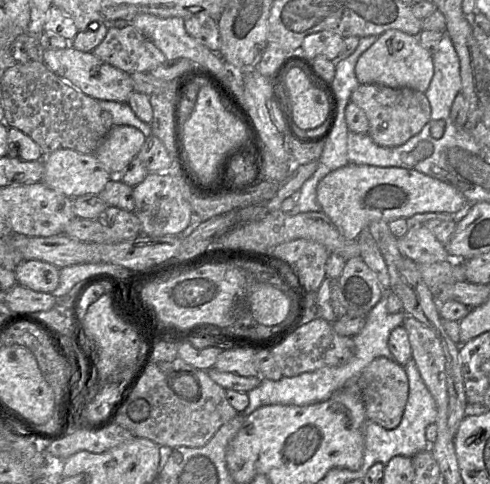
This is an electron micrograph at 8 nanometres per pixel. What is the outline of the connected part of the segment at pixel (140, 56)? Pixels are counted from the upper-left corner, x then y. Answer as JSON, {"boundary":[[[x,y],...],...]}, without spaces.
{"boundary":[[[131,24],[122,28],[109,28],[103,41],[93,49],[92,53],[104,62],[128,74],[134,72],[149,72],[167,61],[164,53]]]}

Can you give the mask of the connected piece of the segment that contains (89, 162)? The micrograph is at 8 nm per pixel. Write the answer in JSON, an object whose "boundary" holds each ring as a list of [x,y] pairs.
{"boundary":[[[63,148],[45,156],[42,161],[44,174],[40,182],[69,198],[98,195],[112,178],[94,154]]]}

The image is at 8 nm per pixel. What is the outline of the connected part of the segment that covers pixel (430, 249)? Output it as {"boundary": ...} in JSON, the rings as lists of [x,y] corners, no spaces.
{"boundary":[[[424,226],[408,230],[405,236],[398,238],[398,248],[407,258],[420,264],[432,264],[442,261],[463,262],[452,258],[445,245],[437,240],[433,233]]]}

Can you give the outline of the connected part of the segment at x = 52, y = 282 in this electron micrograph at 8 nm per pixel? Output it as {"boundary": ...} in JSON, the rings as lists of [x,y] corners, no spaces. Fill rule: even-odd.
{"boundary":[[[26,260],[14,268],[17,284],[36,292],[52,293],[59,285],[60,269],[40,260]]]}

